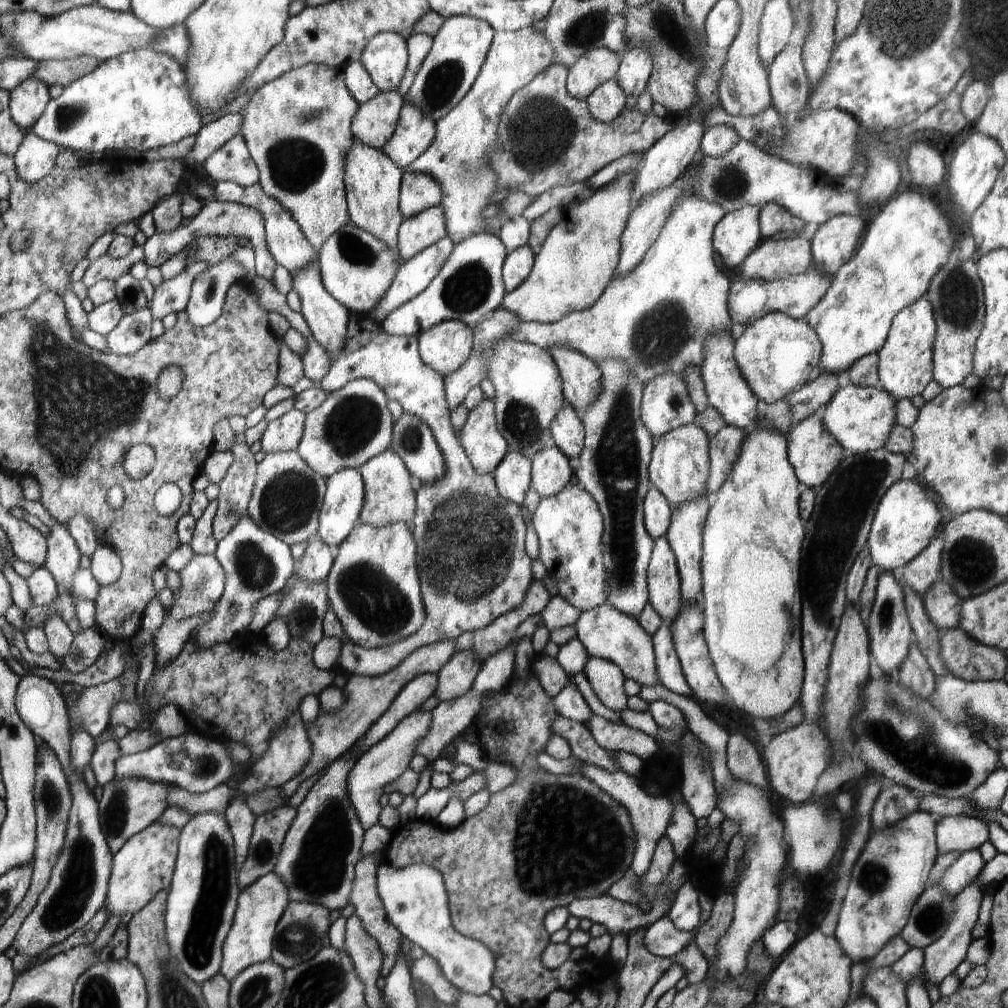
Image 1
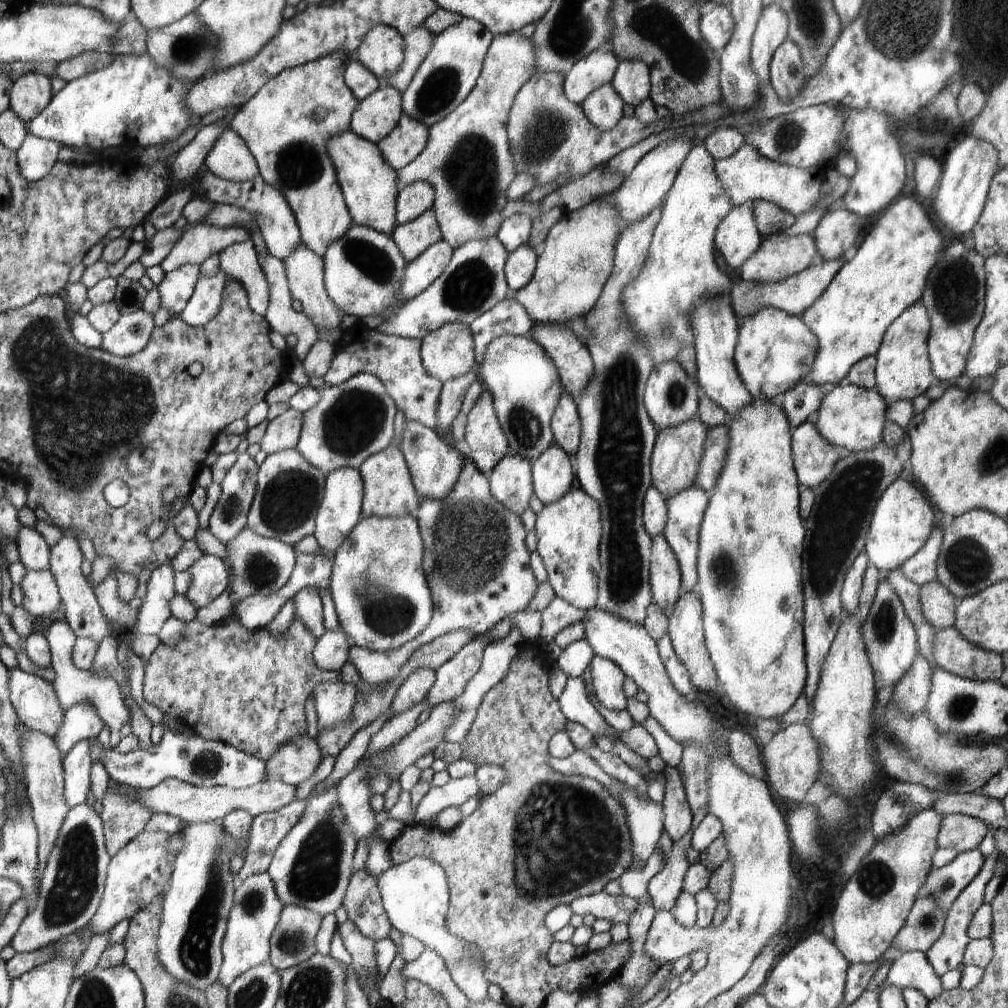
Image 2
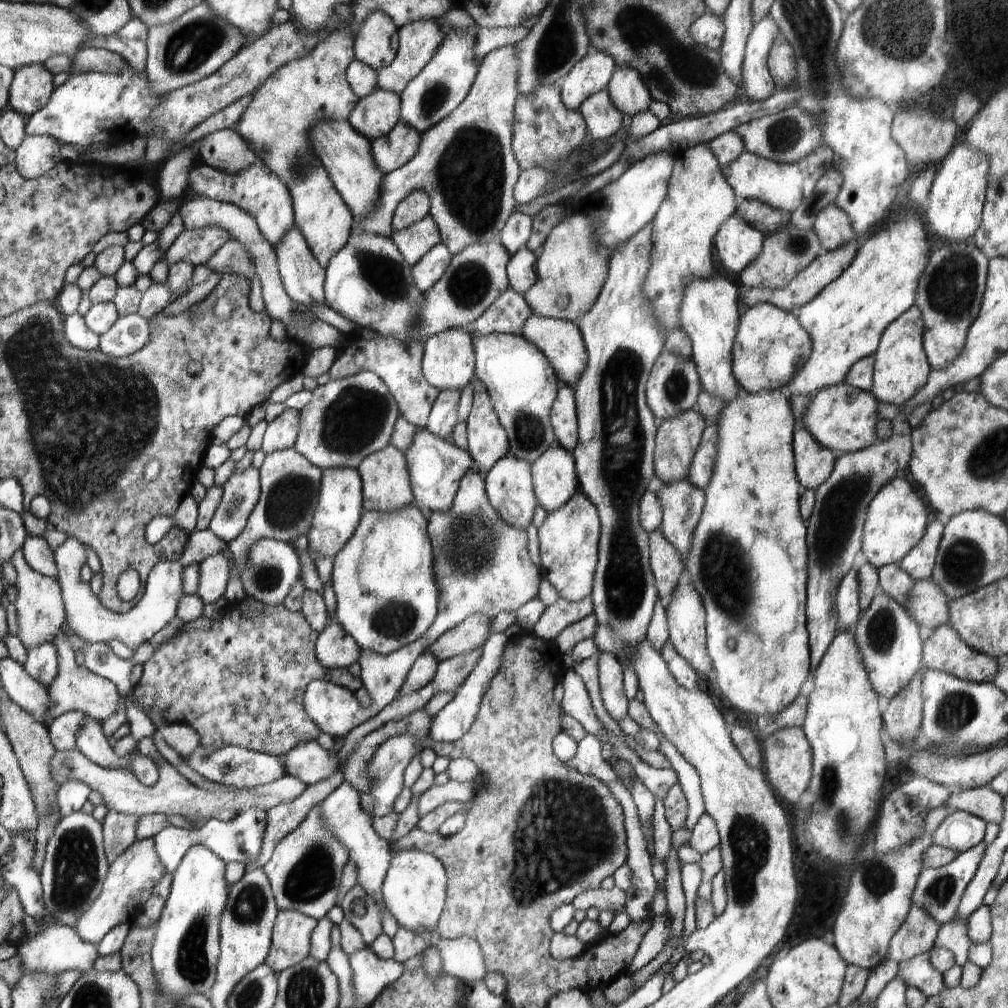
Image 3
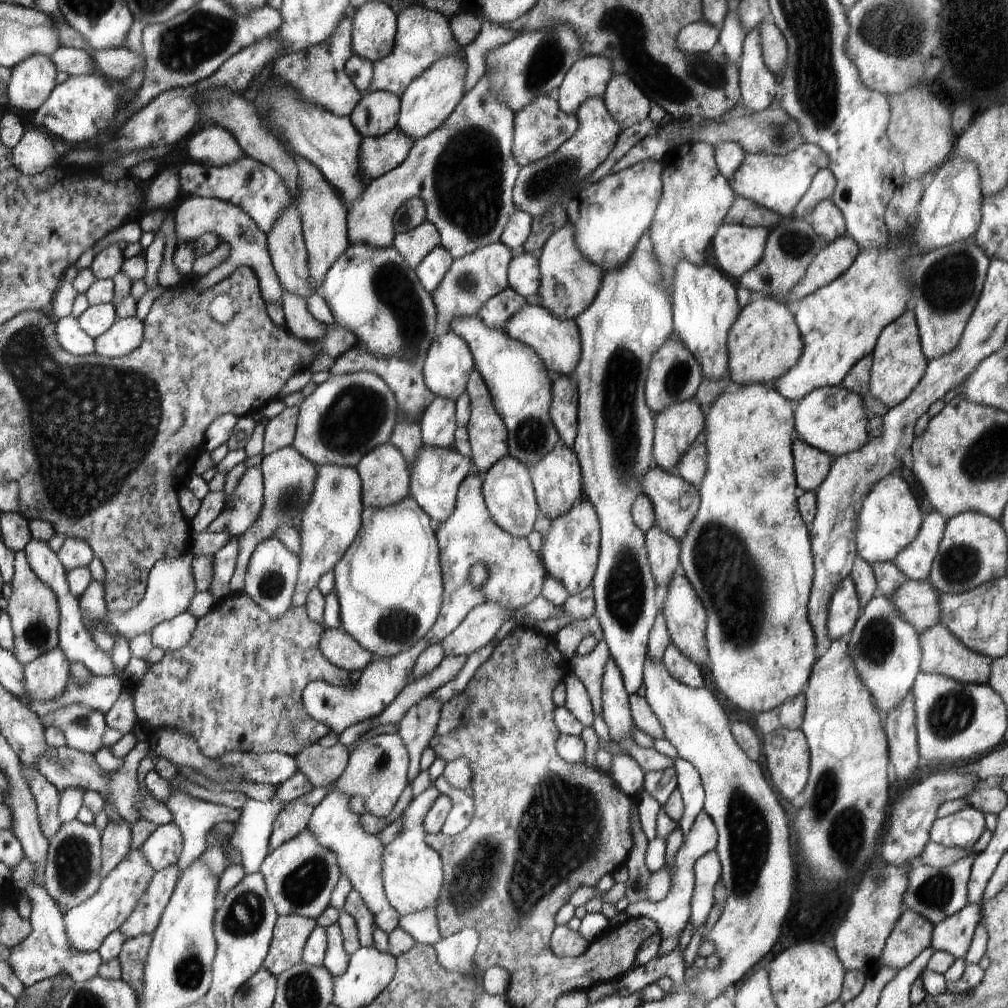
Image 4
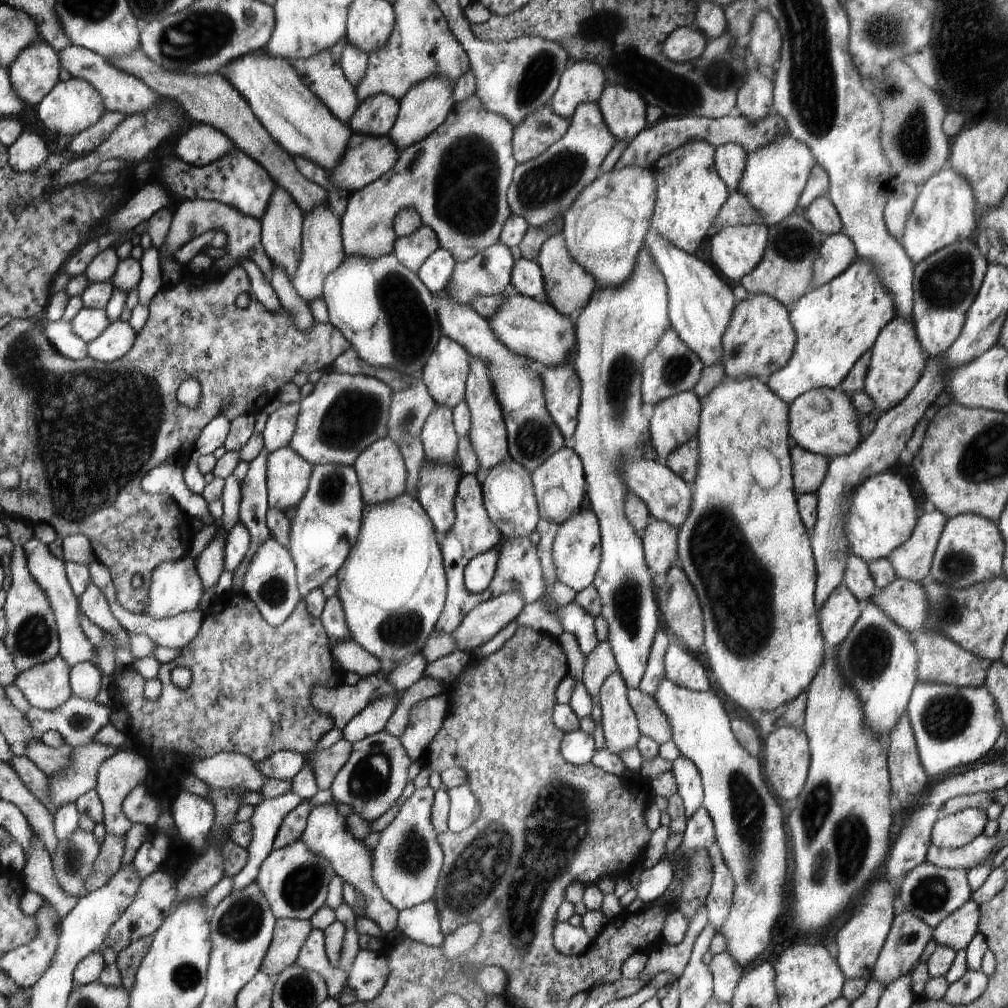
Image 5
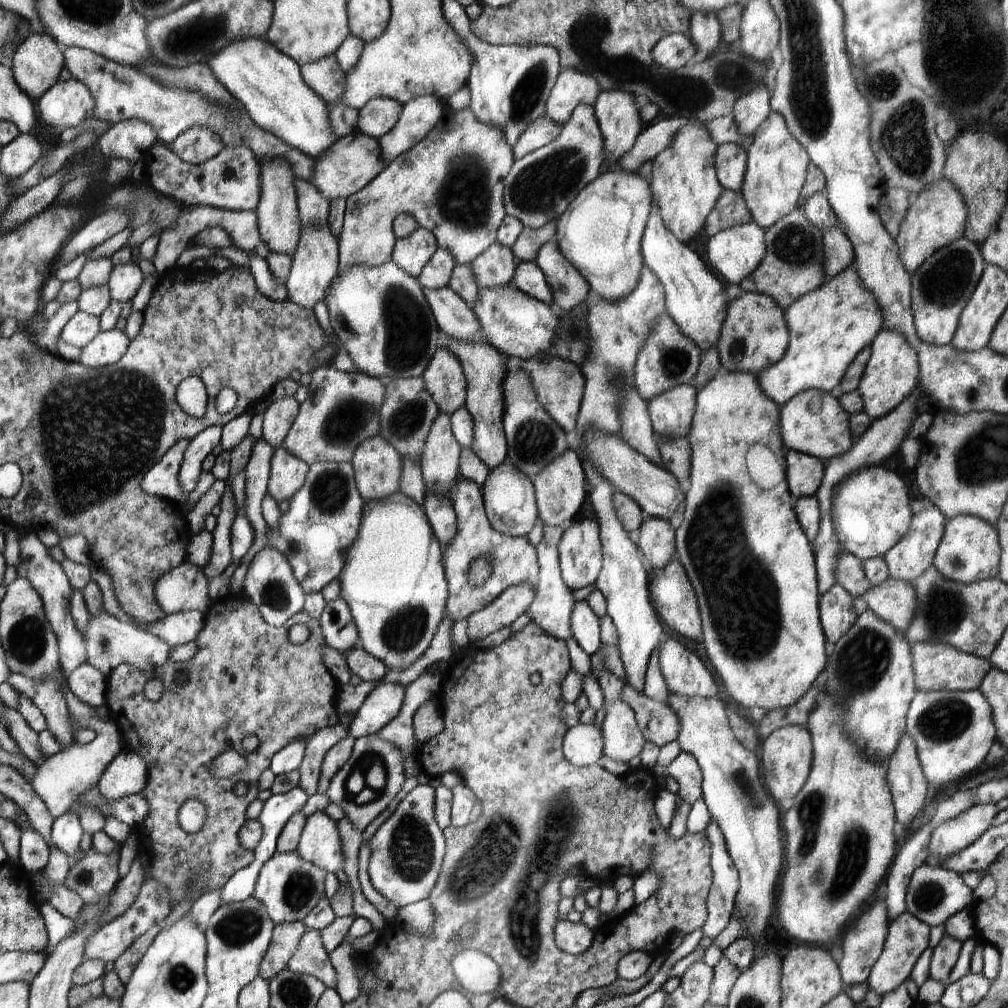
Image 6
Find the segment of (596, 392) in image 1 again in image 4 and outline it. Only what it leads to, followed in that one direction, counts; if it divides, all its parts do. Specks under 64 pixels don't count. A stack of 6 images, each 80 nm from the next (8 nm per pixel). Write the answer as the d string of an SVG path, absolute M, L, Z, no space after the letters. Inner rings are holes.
M528 301L523 310L509 320L504 332L517 341L531 346L539 354L539 357L546 362L550 373L573 377L582 358L583 350L581 333L575 319L559 319L540 304L533 304Z

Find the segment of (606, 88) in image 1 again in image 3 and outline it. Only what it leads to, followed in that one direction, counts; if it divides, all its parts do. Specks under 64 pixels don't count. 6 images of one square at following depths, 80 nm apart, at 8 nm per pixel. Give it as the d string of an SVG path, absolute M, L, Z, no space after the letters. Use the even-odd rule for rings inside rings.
M607 89L593 94L581 105L579 111L584 115L593 146L598 141L612 139L622 126L622 112L613 103Z

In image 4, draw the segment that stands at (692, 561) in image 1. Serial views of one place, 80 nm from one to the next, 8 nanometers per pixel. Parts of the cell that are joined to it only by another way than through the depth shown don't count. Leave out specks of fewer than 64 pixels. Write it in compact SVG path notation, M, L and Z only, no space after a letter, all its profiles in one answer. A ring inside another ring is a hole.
M658 467L647 473L645 482L642 484L645 488L645 495L652 501L656 524L663 531L669 533L672 538L682 542L700 510L701 495L698 488L693 484L687 483L678 474L666 473Z

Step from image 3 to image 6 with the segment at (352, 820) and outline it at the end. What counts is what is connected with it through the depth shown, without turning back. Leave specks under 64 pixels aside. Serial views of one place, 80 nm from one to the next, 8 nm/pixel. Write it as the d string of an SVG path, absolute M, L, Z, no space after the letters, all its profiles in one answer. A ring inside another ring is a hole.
M325 810L308 816L296 849L305 861L322 867L326 872L336 874L338 870L344 870L346 858L339 828Z

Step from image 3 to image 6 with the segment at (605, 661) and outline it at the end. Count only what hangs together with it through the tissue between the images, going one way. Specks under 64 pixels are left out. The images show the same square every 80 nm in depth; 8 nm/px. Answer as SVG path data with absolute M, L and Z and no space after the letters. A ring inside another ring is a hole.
M603 669L597 676L598 684L602 689L604 698L604 720L601 727L603 741L605 742L603 754L612 760L628 761L640 754L643 744L646 742L641 733L640 724L637 722L636 712L624 699L622 680L608 669Z

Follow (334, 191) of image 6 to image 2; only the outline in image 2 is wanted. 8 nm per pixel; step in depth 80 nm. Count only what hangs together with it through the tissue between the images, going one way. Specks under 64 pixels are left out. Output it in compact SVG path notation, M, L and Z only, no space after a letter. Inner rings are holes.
M403 113L397 128L376 146L381 149L387 163L394 170L398 170L404 169L406 165L416 160L427 148L429 141L430 127Z

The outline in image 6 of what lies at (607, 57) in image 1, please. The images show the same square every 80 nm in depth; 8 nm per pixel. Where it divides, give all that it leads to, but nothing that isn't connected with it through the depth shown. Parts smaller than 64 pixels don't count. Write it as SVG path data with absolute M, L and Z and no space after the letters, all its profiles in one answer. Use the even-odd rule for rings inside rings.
M564 69L552 87L545 114L554 122L566 124L578 105L596 105L601 94L598 78L582 71Z

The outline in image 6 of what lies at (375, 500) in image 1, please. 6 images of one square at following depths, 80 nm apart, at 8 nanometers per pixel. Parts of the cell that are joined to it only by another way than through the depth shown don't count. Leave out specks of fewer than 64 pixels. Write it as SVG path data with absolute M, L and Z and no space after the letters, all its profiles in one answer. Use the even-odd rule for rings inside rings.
M379 434L367 439L351 461L357 489L364 500L390 497L400 492L404 460L395 446Z

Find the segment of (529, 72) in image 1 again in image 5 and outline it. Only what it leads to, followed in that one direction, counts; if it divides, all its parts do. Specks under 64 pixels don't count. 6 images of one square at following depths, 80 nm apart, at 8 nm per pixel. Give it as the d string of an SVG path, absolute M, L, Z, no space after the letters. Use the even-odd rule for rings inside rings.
M476 94L453 106L446 120L422 142L415 142L401 150L398 162L384 176L349 195L346 211L341 216L341 233L344 235L346 257L360 255L368 258L384 257L396 248L393 221L402 209L416 209L423 225L433 227L440 239L440 248L445 248L456 262L468 261L489 246L496 245L505 222L513 212L506 201L506 191L514 168L519 162L513 154L513 123L505 116L485 109Z

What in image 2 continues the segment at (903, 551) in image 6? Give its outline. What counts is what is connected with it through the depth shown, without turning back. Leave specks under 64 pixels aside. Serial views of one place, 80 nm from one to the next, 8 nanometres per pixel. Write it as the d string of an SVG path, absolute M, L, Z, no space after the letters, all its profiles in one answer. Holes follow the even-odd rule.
M934 527L926 544L901 566L904 576L915 582L919 588L937 580L936 561L939 557L942 541L943 529Z

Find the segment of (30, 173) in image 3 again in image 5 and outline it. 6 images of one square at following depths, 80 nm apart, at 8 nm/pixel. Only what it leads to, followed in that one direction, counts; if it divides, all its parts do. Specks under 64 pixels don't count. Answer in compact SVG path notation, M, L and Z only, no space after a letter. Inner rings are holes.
M22 132L21 136L8 147L9 163L15 171L35 171L48 158L48 148L38 134Z

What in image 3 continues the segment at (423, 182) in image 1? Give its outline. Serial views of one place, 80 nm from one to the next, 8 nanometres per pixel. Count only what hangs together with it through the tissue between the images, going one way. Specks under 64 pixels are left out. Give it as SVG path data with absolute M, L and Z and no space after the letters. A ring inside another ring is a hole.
M427 190L412 192L397 206L392 217L392 228L399 231L421 221L431 209L430 195Z

